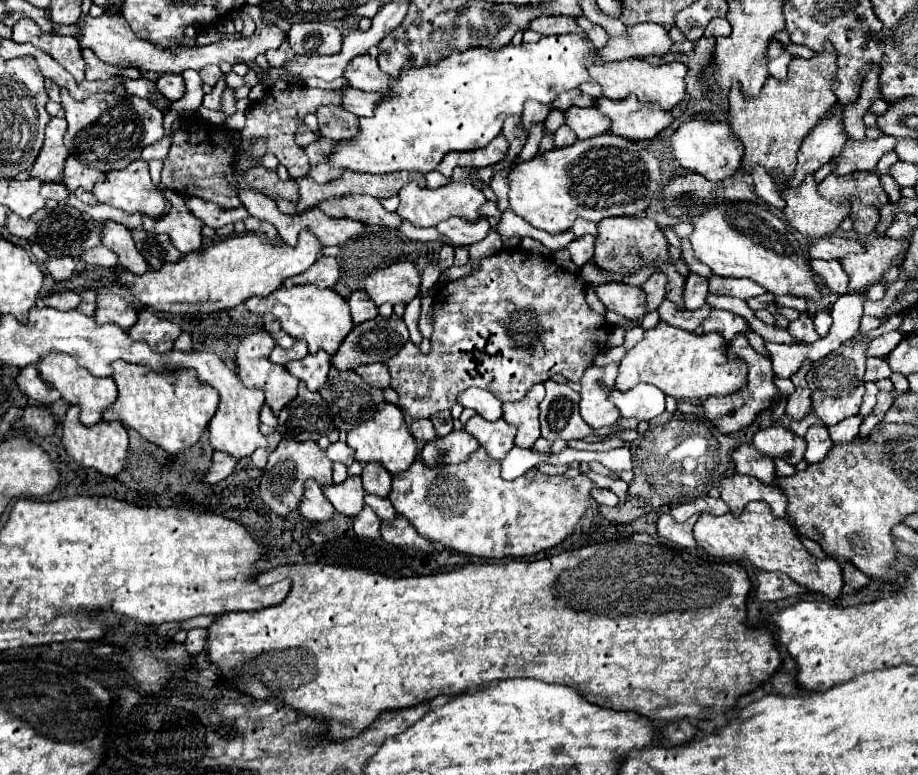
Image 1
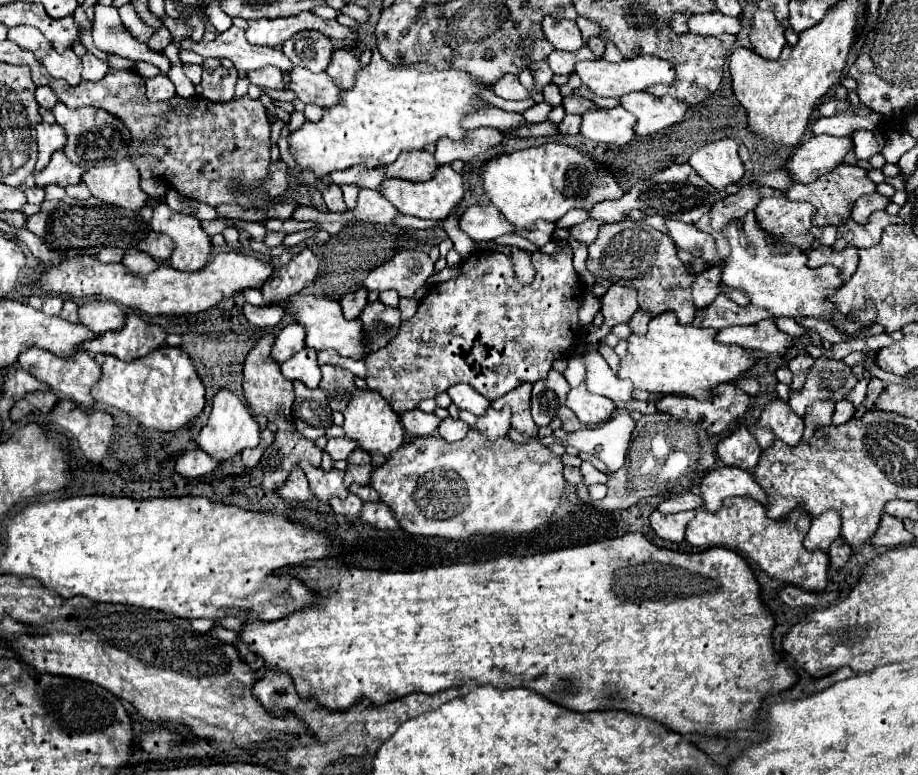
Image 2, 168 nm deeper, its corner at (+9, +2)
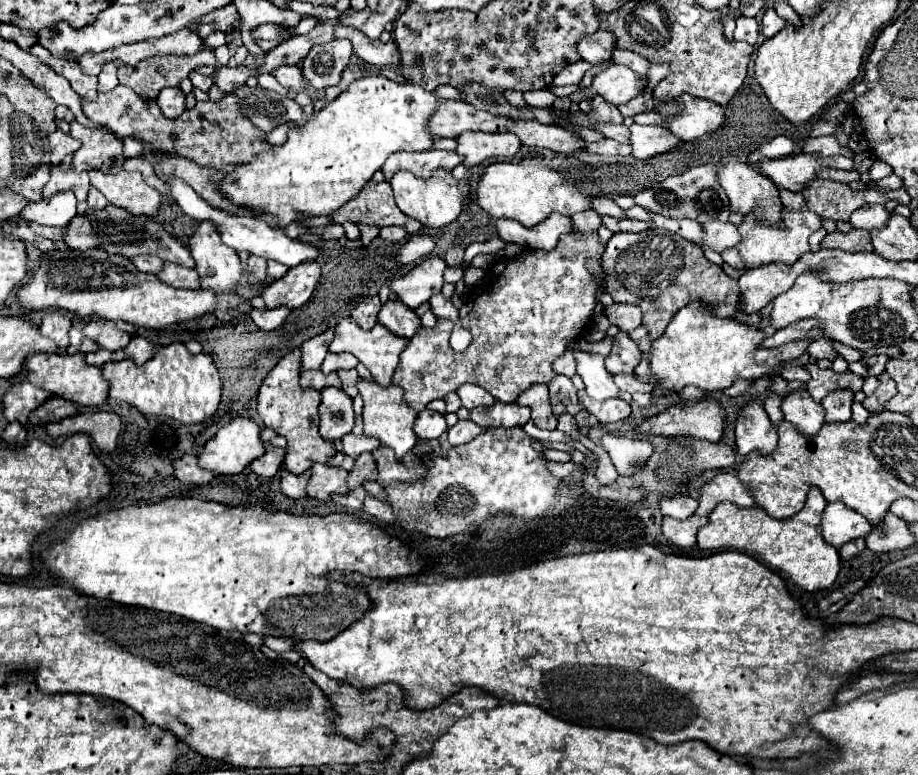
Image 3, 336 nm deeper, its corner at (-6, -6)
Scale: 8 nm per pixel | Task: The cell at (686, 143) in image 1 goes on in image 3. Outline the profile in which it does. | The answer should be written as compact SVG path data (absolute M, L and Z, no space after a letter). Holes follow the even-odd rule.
M735 159L719 165L717 177L729 197L731 211L739 211L743 215L755 211L757 219L763 219L765 223L779 223L781 201L777 187L769 177L753 169L749 163Z

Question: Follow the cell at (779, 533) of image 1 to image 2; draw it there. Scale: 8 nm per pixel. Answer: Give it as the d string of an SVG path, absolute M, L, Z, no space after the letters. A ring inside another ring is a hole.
M734 497L726 499L726 503L716 513L698 511L686 527L686 541L694 547L728 547L738 553L746 553L770 577L802 587L806 591L822 591L828 583L828 555L820 549L808 551L804 547L804 537L810 529L810 521L812 517L802 507L792 509L788 517L776 521L766 517L762 503L748 497Z

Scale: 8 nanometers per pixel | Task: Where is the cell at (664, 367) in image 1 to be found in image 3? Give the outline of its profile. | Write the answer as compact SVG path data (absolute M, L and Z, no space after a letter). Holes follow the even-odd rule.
M691 303L673 317L665 333L653 341L651 351L643 353L637 365L637 377L655 379L651 385L661 393L679 393L687 385L695 385L705 393L715 393L731 387L737 379L755 381L769 375L779 363L793 361L803 355L803 341L781 345L775 349L757 349L763 341L759 329L751 329L733 319L711 317L703 311L703 305Z

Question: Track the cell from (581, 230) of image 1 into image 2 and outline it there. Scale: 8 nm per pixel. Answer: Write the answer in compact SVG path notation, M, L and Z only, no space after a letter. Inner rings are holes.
M680 163L680 165L666 167L644 181L638 181L620 199L602 201L600 205L594 205L594 209L590 211L590 217L602 219L606 223L614 223L614 221L620 221L626 211L640 209L642 213L648 213L648 215L660 215L664 219L678 219L684 223L696 223L704 213L708 213L712 203L716 203L718 199L724 199L724 197L726 197L726 191L720 191L720 193L712 191L710 193L710 185L702 177L698 177L688 163Z

